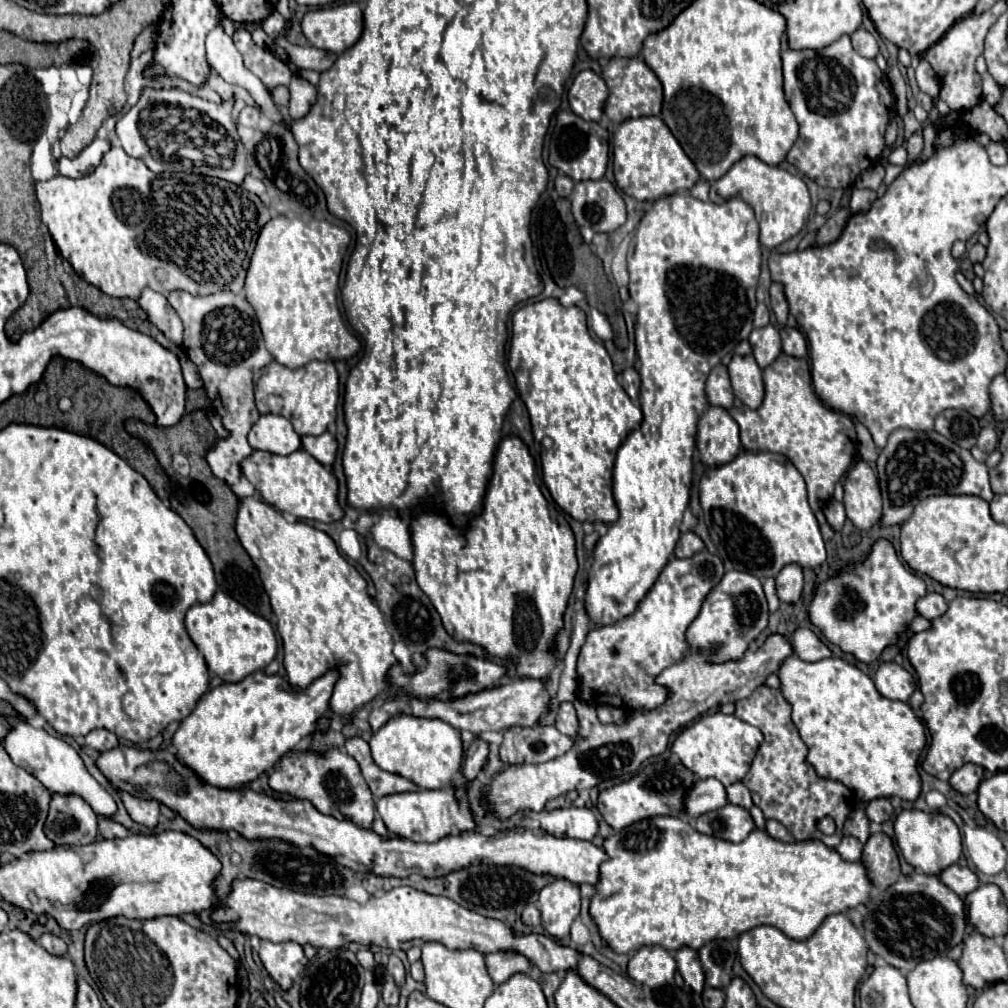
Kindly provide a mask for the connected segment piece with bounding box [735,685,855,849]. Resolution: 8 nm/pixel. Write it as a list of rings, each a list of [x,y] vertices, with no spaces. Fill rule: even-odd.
[[[765,685],[757,687],[749,697],[735,703],[735,715],[741,721],[759,727],[765,737],[757,749],[749,773],[743,777],[743,785],[751,791],[753,803],[763,811],[763,817],[783,823],[797,841],[817,839],[829,849],[835,849],[835,845],[841,841],[841,827],[855,807],[855,797],[843,783],[817,777],[815,769],[805,761],[807,745],[801,741],[791,721],[791,707],[783,699],[781,691]],[[821,817],[833,817],[837,825],[835,835],[827,837],[815,829],[815,821]]]

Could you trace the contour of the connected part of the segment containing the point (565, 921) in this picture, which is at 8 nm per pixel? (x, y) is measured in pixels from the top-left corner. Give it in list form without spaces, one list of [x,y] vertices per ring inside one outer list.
[[[555,879],[539,891],[537,907],[541,911],[543,929],[559,941],[567,939],[569,927],[581,909],[579,885],[567,879]]]

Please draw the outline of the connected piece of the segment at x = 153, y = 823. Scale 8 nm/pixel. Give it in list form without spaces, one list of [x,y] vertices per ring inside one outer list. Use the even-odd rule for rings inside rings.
[[[121,793],[123,805],[127,809],[127,813],[131,815],[131,819],[135,823],[141,823],[149,829],[155,829],[159,825],[159,817],[161,817],[161,809],[159,809],[159,801],[145,801],[145,799],[137,799],[129,793]]]

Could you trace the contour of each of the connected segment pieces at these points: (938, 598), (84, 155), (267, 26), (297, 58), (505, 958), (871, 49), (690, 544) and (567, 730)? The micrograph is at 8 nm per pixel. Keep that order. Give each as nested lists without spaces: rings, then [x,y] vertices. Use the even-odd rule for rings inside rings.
[[[927,593],[921,601],[917,601],[917,611],[919,615],[927,617],[927,619],[935,619],[935,617],[941,617],[945,611],[947,611],[947,601],[943,595],[939,593]]]
[[[93,139],[91,145],[87,145],[77,157],[69,159],[69,157],[61,157],[57,161],[57,171],[63,177],[85,177],[89,175],[101,161],[103,153],[109,151],[111,143],[109,141],[101,141],[101,139]]]
[[[273,11],[273,13],[271,13],[271,15],[262,22],[264,31],[269,31],[269,35],[271,35],[271,37],[276,37],[279,33],[281,33],[284,26],[285,21],[278,11]]]
[[[277,39],[275,43],[279,43],[281,47],[285,47],[287,55],[289,55],[289,61],[293,65],[297,65],[299,69],[313,69],[317,73],[323,73],[337,59],[333,53],[317,49],[317,47],[309,47],[309,45],[307,47],[299,47],[299,45],[293,45],[293,43],[285,41],[285,39]]]
[[[489,953],[485,955],[485,963],[489,977],[497,985],[507,981],[515,973],[525,973],[529,969],[529,961],[515,953]]]
[[[857,29],[853,35],[851,35],[851,43],[855,45],[855,51],[863,57],[871,57],[875,59],[875,55],[879,53],[879,45],[875,41],[875,37],[867,31],[867,29]]]
[[[685,531],[685,533],[681,533],[681,539],[679,539],[677,547],[675,547],[675,557],[677,557],[677,559],[693,557],[693,555],[695,555],[695,553],[699,553],[703,547],[705,547],[705,545],[703,545],[703,541],[701,541],[695,533]]]
[[[561,703],[557,715],[555,715],[555,729],[559,729],[563,735],[567,737],[575,737],[577,735],[577,715],[575,715],[575,707],[573,703]]]

